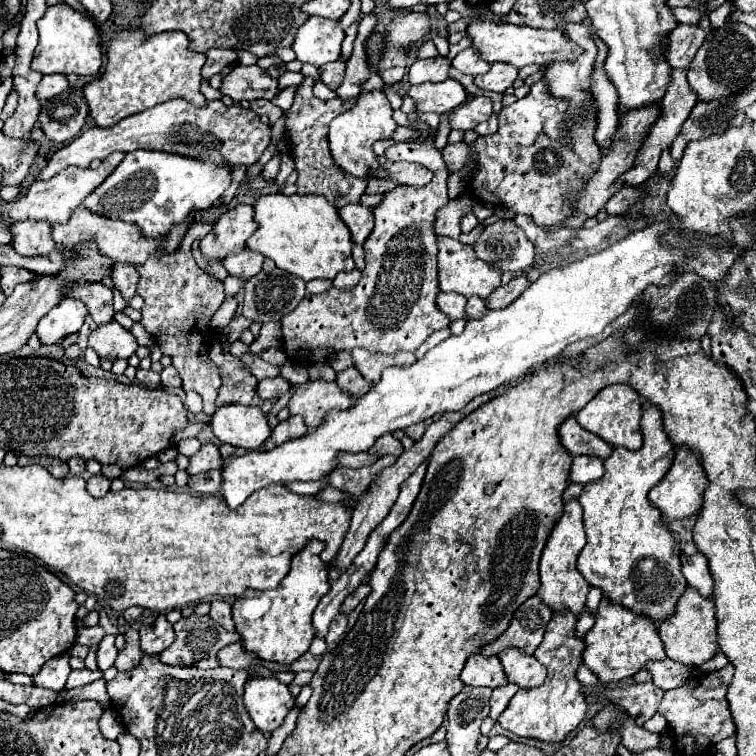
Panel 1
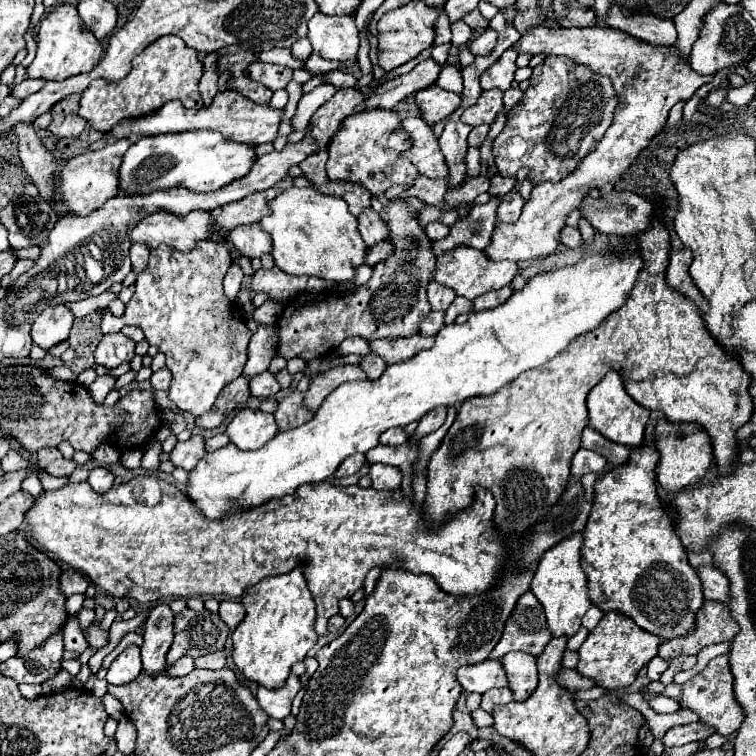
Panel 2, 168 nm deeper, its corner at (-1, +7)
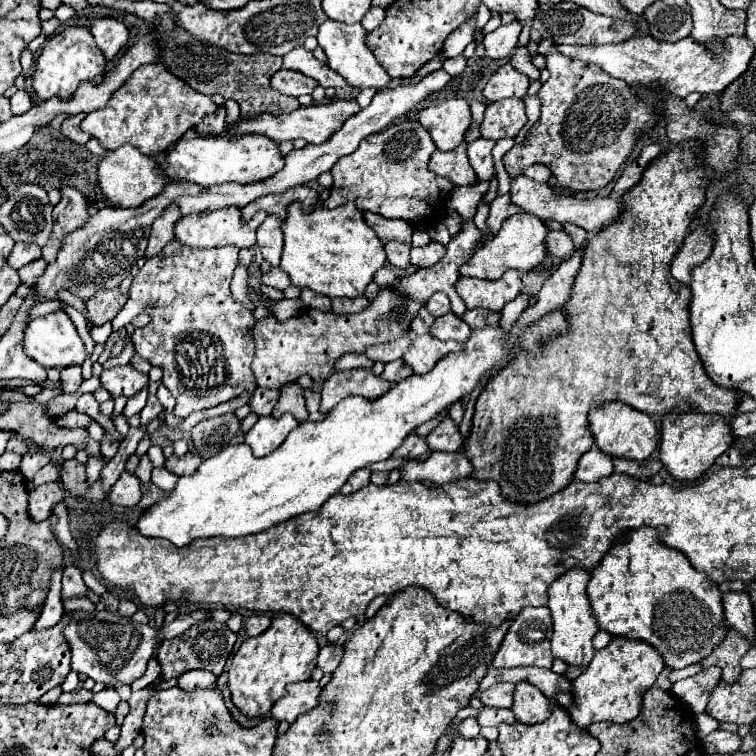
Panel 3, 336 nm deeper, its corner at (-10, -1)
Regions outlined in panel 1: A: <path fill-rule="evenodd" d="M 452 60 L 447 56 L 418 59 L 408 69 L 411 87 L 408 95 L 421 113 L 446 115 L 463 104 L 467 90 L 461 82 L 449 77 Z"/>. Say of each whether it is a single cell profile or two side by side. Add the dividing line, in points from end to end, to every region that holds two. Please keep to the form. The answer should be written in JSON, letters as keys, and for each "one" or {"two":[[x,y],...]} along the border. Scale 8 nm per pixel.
{"A":{"two":[[449,78],[447,77],[443,81],[424,81],[412,85]]}}

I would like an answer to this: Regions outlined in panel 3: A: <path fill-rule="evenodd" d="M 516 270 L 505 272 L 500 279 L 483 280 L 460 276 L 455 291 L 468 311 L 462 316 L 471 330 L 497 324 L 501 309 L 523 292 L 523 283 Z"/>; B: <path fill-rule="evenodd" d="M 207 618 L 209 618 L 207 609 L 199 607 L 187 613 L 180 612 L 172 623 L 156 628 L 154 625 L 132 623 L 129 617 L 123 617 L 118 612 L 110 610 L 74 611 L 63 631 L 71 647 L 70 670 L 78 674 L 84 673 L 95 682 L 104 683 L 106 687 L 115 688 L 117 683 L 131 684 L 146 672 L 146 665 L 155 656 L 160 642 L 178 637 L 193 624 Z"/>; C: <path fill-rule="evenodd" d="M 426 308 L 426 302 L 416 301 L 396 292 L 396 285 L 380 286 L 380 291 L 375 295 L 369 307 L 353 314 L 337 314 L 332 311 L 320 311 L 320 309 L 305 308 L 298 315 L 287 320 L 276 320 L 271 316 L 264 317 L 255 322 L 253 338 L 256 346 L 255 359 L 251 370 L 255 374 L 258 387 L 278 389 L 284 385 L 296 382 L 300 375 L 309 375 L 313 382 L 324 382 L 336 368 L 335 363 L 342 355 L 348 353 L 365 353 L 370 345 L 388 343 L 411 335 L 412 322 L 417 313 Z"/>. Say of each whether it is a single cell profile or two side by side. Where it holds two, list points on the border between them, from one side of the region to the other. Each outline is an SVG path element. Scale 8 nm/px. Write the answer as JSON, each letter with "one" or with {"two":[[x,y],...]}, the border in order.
{"A":{"two":[[468,310],[481,307],[500,312]]},"B":"one","C":"one"}

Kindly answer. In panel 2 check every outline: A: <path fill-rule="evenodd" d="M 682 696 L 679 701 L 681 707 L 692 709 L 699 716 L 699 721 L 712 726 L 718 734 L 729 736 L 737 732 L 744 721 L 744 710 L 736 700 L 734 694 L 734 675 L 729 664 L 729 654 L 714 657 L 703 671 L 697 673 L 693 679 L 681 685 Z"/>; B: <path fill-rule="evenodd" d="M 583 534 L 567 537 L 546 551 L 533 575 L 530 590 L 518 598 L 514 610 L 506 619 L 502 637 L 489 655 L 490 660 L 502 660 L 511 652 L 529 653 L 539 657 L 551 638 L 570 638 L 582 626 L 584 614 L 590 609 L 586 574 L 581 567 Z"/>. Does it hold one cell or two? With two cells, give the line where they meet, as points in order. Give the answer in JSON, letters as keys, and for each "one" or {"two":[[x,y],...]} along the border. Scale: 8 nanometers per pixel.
{"A":"one","B":{"two":[[530,589],[530,592],[543,609],[546,627],[551,637]]}}

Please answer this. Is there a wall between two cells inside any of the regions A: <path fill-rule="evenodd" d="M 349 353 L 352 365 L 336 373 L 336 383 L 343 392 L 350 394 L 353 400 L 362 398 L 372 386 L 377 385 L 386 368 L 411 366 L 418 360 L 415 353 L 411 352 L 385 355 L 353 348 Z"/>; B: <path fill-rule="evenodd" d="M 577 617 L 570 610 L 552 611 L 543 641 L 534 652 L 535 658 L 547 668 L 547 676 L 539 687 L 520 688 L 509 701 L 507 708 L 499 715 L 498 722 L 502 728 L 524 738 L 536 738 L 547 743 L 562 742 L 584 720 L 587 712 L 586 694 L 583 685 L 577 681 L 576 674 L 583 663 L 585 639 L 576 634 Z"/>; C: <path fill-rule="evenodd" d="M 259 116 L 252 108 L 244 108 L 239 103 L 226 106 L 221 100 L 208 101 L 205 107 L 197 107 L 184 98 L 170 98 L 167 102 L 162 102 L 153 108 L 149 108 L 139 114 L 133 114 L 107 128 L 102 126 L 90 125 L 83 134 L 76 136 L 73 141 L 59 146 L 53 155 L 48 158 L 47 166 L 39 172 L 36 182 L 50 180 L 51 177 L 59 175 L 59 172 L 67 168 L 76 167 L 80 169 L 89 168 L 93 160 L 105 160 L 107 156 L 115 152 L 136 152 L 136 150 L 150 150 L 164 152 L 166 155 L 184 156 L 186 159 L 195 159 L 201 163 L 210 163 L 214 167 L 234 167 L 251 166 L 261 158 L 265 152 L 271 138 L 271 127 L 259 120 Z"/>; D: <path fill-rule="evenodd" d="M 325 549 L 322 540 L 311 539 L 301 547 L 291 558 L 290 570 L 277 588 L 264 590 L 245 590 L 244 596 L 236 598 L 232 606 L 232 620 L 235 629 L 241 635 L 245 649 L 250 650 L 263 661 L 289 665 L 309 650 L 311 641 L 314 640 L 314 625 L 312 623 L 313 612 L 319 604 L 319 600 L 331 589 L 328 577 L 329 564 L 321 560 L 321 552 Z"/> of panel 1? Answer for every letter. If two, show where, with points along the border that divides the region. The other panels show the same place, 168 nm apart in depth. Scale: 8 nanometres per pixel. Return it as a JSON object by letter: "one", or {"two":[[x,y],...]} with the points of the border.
{"A":{"two":[[352,364],[361,375],[372,385]]},"B":"one","C":"one","D":"one"}

